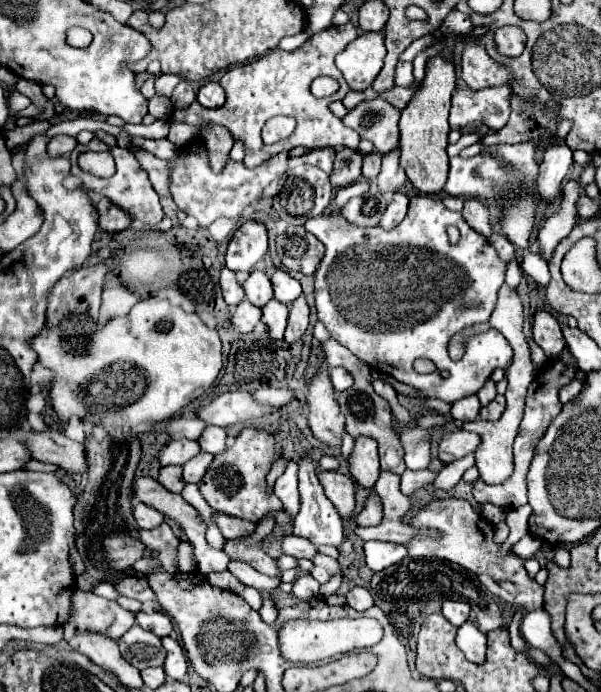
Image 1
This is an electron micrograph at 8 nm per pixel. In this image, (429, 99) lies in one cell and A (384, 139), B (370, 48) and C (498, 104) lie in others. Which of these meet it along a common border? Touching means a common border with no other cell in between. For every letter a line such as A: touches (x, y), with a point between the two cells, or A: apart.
A: touches (399, 129)
B: apart
C: touches (450, 108)

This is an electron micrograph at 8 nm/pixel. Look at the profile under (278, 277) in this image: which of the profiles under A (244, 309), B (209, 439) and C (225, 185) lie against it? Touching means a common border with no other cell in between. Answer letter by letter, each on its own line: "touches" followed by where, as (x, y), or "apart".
A: apart
B: apart
C: apart

